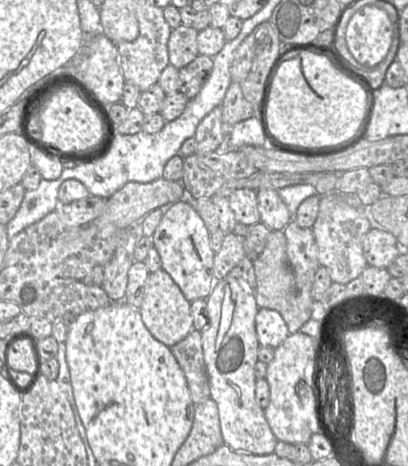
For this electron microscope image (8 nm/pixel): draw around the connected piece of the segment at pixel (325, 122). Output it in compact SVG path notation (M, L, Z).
M303 52L298 58L288 60L279 67L270 90L266 116L269 130L280 141L303 146L327 147L358 137L369 122L371 106L370 92L340 73L330 59Z

